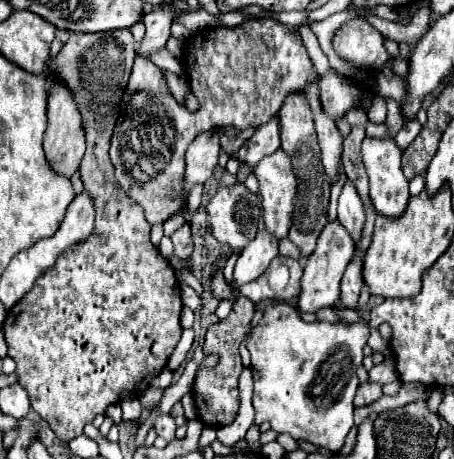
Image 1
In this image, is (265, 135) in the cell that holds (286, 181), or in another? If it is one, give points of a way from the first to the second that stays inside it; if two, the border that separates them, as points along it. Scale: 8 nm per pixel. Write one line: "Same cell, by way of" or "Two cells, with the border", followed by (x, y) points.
Two cells, with the border (253, 170), (260, 163), (260, 160), (264, 159), (264, 156), (269, 156), (270, 154), (273, 154), (278, 148), (281, 147)

